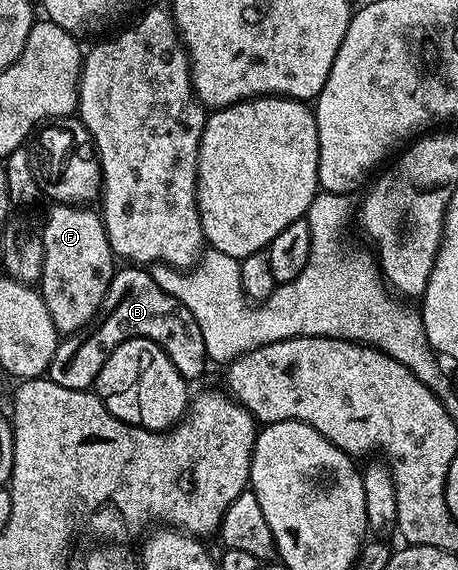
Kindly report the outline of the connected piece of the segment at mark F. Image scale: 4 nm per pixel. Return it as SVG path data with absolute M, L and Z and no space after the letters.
M53 205L49 211L49 220L39 234L43 241L43 269L39 280L39 290L47 305L47 313L51 313L51 321L55 329L65 337L73 337L84 332L97 315L101 303L105 299L107 289L113 280L115 256L109 238L105 232L105 220L85 205Z

